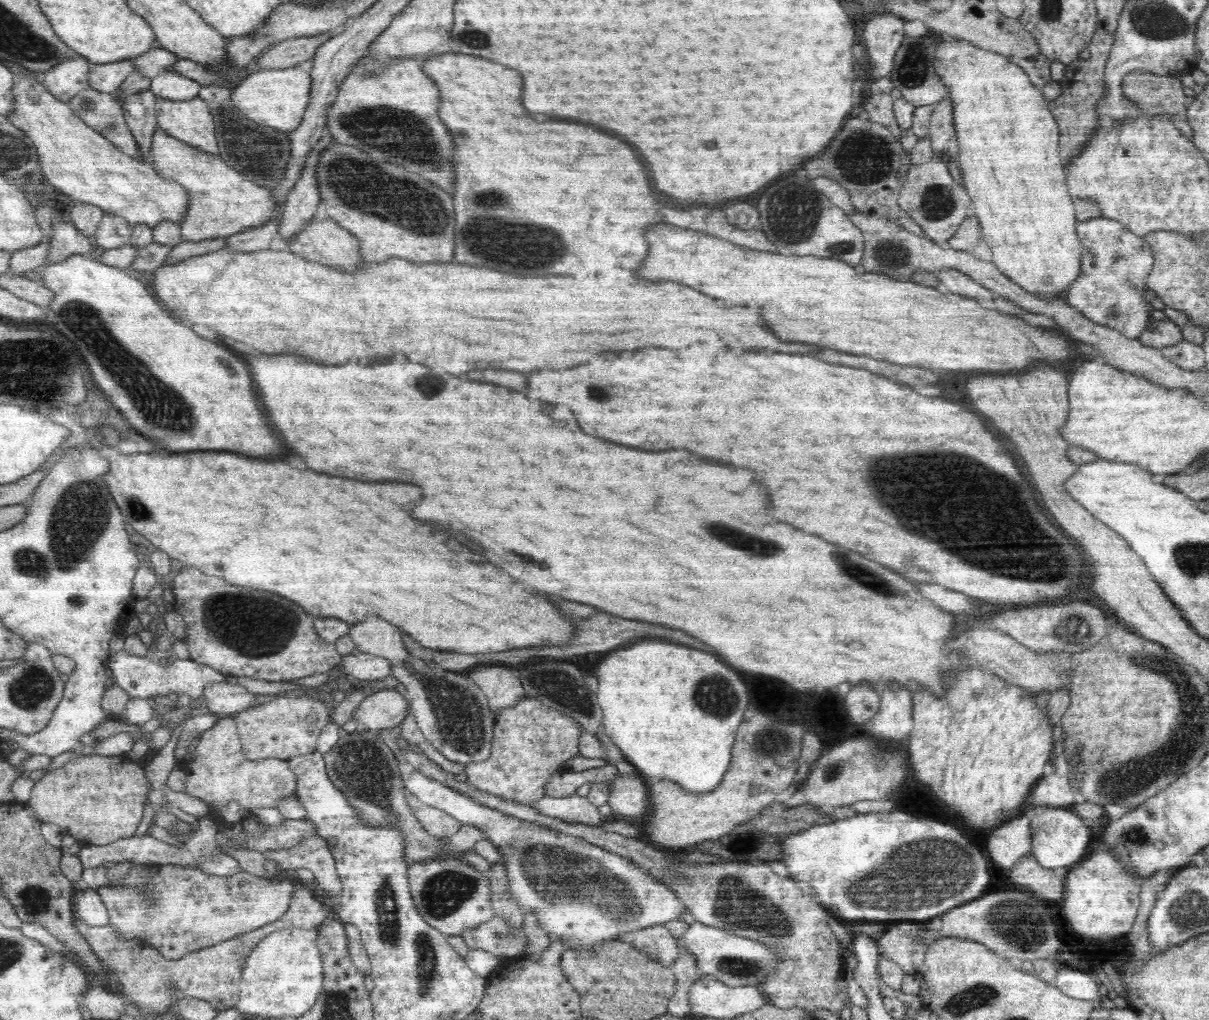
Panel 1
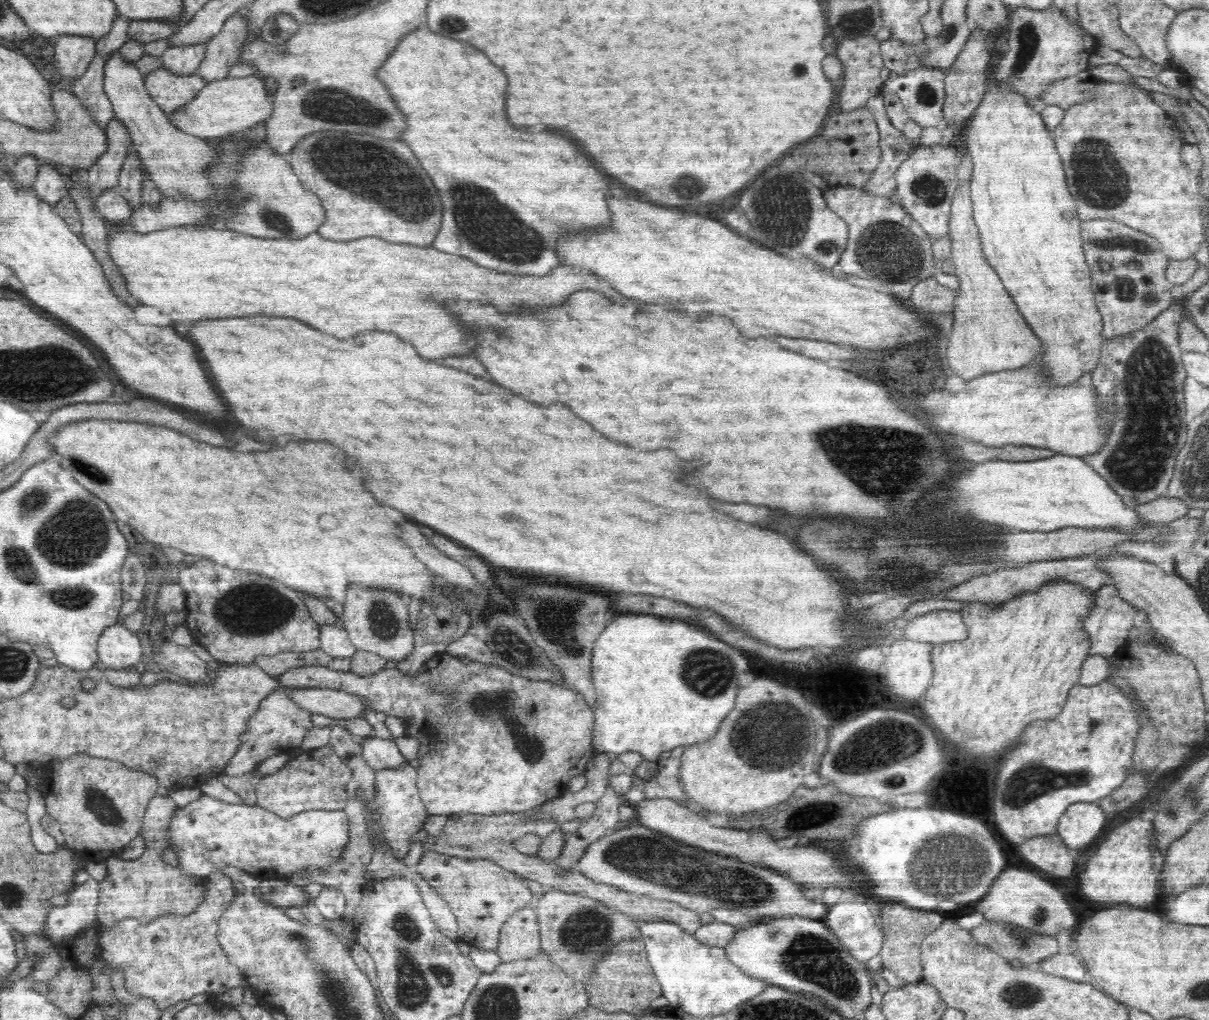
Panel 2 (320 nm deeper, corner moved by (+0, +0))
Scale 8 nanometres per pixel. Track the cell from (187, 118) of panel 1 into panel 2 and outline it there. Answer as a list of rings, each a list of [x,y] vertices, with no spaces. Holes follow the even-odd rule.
[[[164,67],[147,74],[144,82],[149,95],[160,105],[166,116],[181,111],[207,83],[197,72],[178,75]]]

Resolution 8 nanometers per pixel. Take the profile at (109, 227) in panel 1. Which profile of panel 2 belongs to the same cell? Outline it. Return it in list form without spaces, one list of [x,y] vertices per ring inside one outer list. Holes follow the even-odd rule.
[[[118,187],[103,190],[95,198],[96,212],[111,224],[128,223],[132,216],[132,207],[124,199]]]

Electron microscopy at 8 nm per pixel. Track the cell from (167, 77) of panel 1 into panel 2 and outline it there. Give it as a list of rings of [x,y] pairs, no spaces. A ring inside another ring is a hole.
[[[206,43],[169,46],[161,56],[162,67],[178,75],[196,73],[206,49]]]

